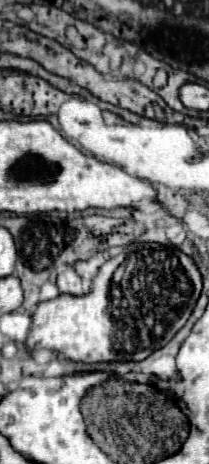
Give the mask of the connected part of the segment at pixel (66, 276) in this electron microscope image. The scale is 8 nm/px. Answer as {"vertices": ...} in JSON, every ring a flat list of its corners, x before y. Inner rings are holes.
{"vertices":[[66,266,60,274,58,274,58,288,64,294,74,294,80,296,82,292,82,278,78,276,78,272,74,270,74,266]]}

